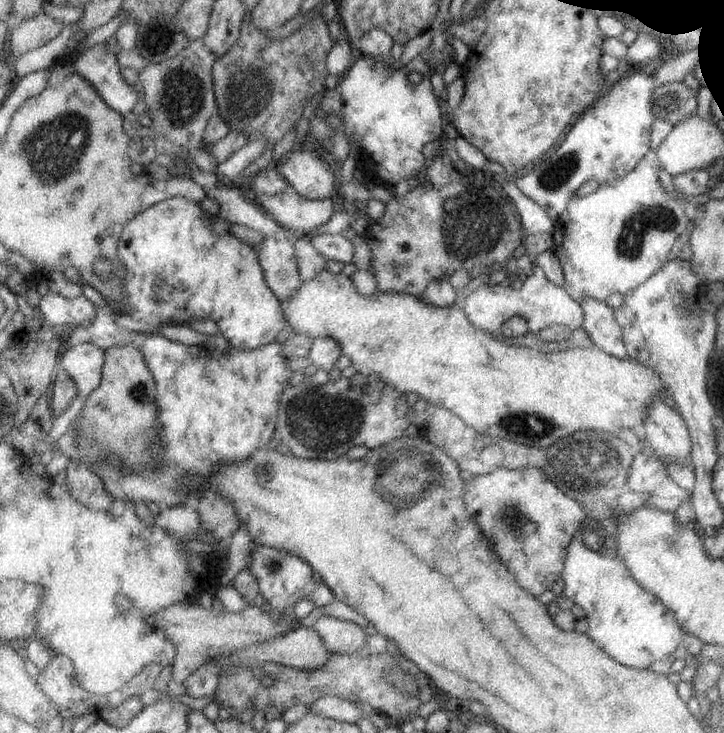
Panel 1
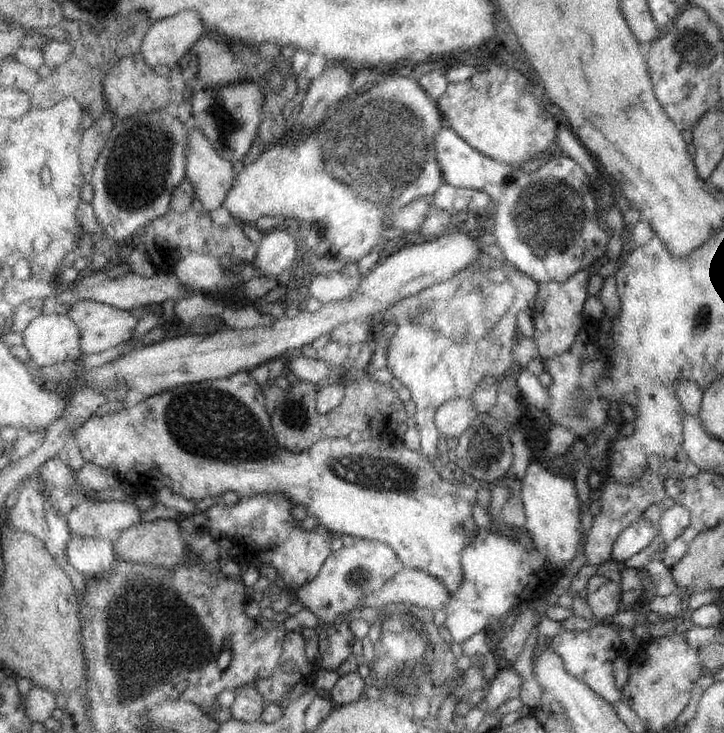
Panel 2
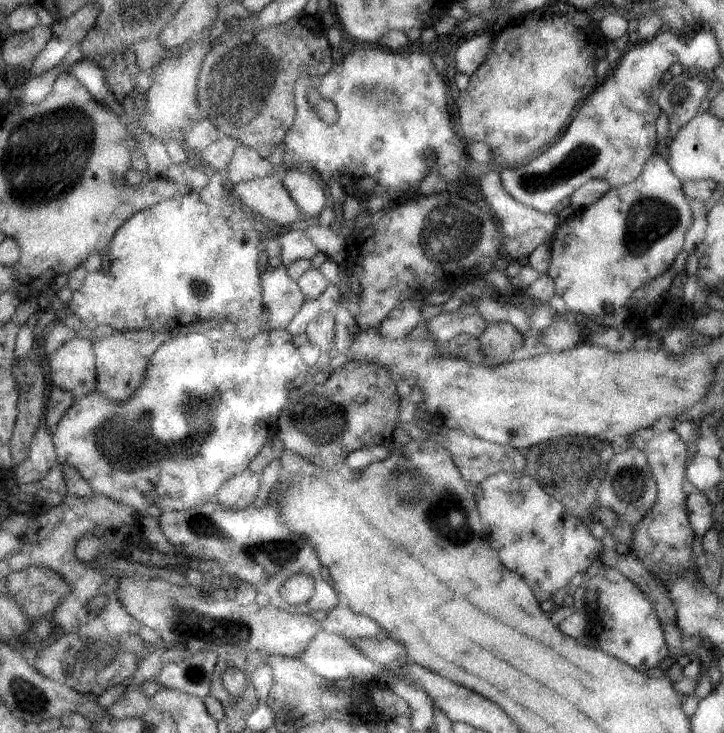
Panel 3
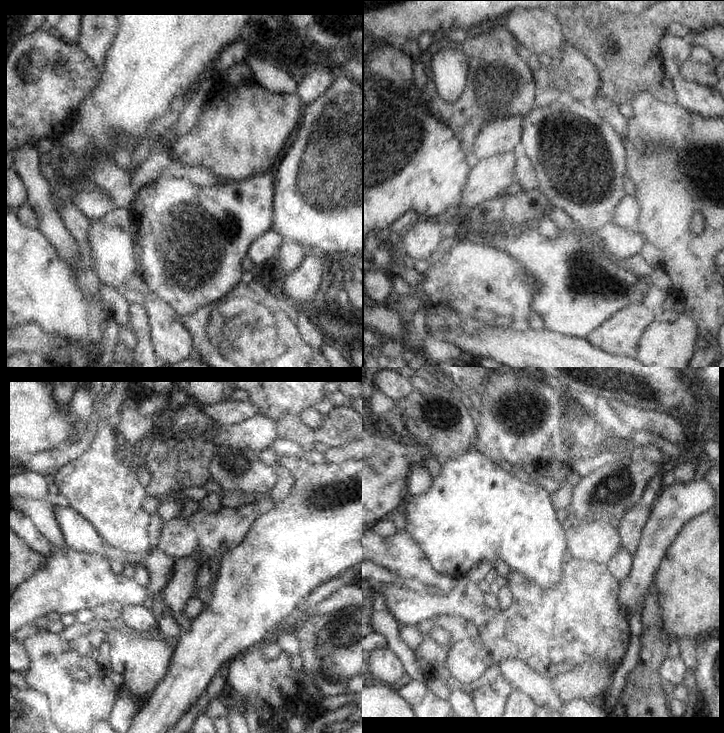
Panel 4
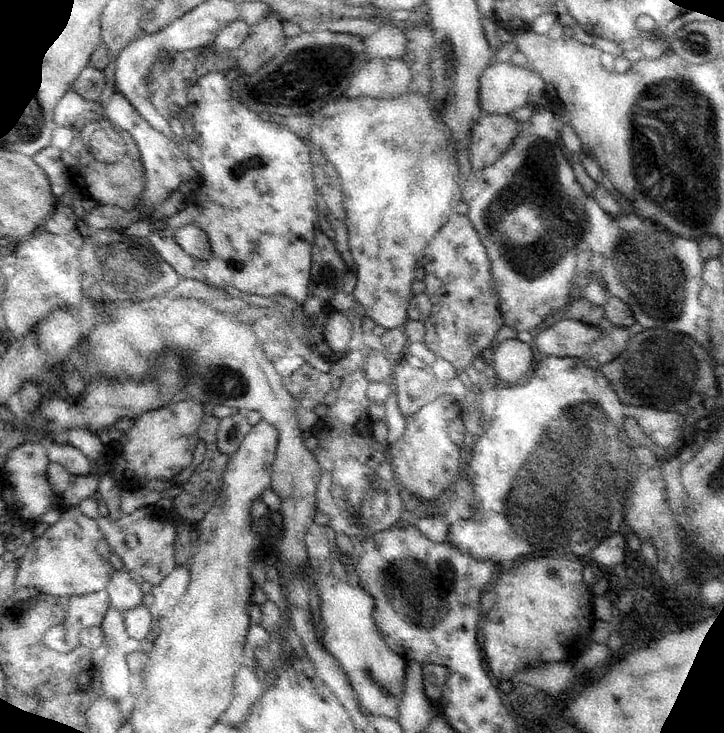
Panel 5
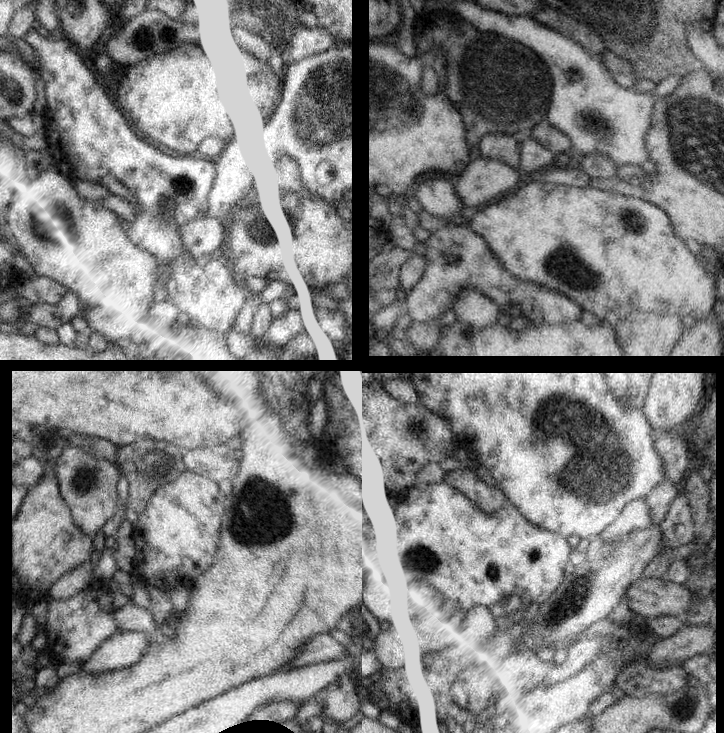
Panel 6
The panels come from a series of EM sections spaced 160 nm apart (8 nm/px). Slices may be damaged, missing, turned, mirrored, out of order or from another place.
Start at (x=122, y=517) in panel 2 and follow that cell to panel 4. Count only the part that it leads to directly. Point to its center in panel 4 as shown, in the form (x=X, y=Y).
(x=629, y=527)

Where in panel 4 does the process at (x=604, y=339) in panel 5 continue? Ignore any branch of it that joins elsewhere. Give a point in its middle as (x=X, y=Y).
(x=501, y=135)

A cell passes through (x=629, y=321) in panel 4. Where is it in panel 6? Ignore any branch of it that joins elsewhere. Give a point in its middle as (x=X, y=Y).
(x=648, y=343)

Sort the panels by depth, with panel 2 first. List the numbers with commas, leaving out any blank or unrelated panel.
2, 4, 5, 6, 3, 1

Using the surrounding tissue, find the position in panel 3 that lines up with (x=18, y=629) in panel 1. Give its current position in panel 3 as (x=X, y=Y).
(x=14, y=615)

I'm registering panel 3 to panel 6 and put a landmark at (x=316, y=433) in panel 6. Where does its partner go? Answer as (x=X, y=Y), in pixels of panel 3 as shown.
(x=391, y=413)

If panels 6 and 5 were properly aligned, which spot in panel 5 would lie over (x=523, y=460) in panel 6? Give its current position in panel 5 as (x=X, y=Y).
(x=360, y=213)

